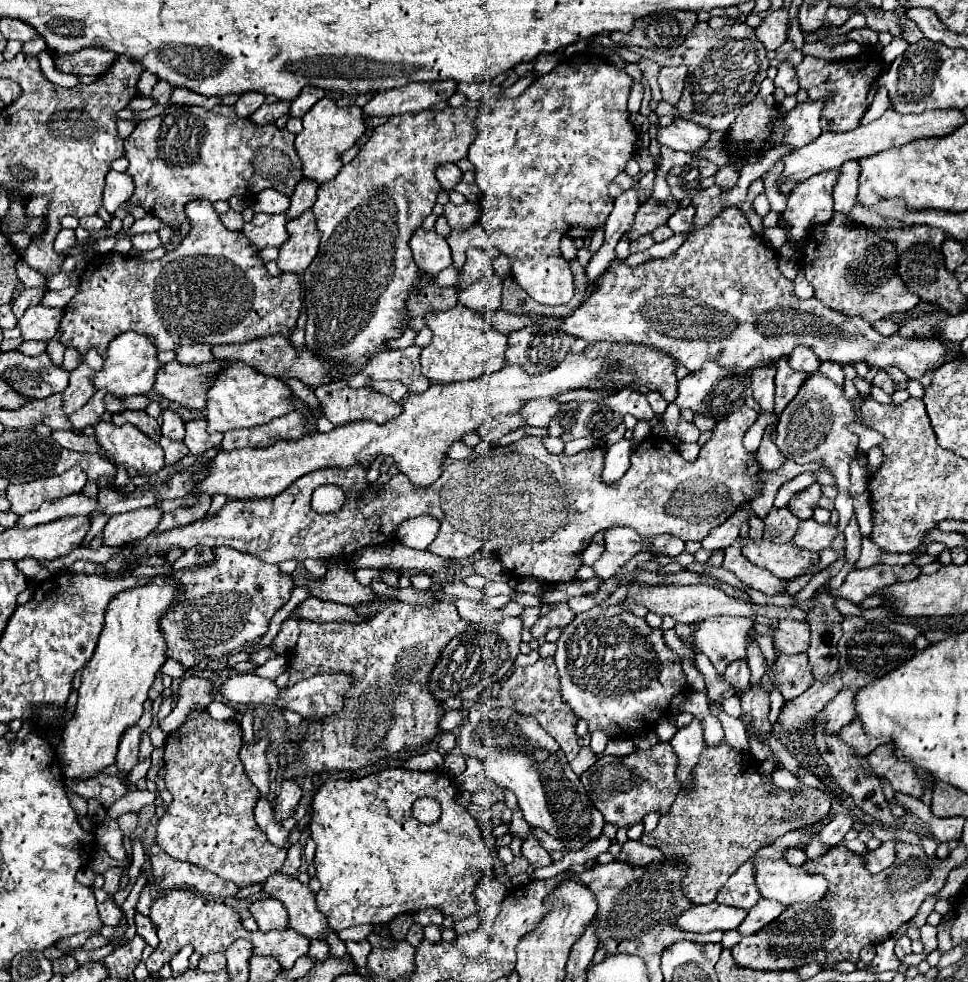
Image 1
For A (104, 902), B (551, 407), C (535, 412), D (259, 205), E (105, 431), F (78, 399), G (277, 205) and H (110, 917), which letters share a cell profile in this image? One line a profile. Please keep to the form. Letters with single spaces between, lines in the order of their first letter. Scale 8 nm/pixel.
A H
B C
D G
E
F

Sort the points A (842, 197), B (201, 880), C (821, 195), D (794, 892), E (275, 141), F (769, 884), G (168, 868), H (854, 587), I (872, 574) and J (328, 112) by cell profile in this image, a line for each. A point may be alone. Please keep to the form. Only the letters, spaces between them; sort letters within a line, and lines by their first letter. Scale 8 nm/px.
A
B G
C
D F
E
H I
J

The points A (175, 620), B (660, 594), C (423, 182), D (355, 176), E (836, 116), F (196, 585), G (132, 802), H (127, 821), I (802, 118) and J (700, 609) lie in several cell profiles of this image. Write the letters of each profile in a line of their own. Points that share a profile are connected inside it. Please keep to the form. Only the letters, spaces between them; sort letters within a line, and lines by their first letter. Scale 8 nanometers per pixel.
A F
B J
C D
E
G
H
I

